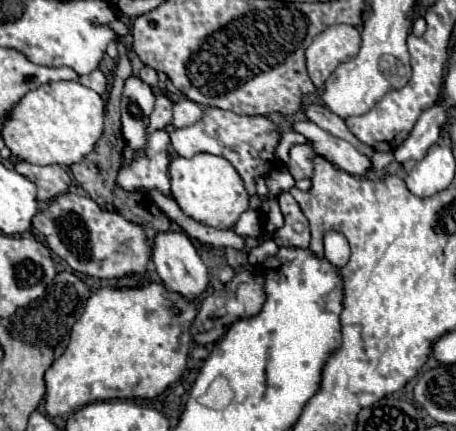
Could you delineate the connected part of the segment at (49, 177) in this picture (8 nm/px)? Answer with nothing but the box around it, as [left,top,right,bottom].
[16,162,70,202]

